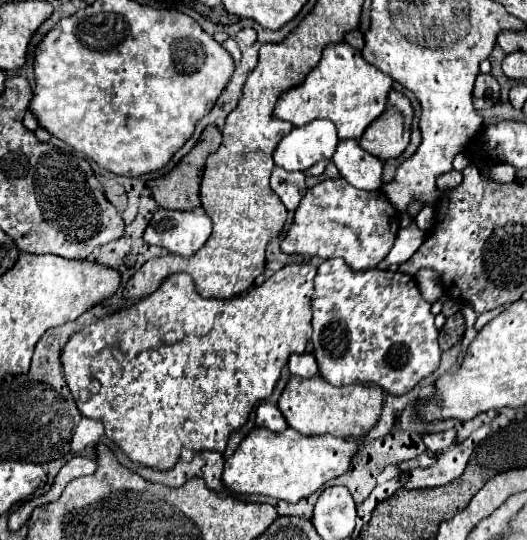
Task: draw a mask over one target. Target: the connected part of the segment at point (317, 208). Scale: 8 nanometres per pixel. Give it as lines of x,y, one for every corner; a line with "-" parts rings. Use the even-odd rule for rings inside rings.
326,179
308,189
294,221
280,241
284,253
306,253
322,259
342,257
352,269
372,269
392,249
400,229
400,213
382,191
360,191
346,179

